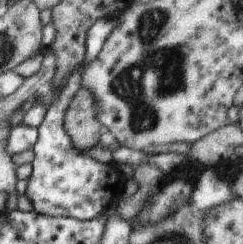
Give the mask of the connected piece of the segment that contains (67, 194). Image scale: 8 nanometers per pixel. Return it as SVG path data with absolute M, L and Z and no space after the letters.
M119 16L100 19L91 26L86 37L86 54L81 64L74 67L68 76L68 81L58 99L50 105L42 123L38 127L38 139L34 144L33 170L29 176L26 197L30 200L35 212L50 217L76 218L91 220L103 214L112 204L118 203L125 191L126 175L120 171L118 164L101 163L92 158L88 152L80 153L74 149L70 136L63 128L65 111L72 97L80 90L82 82L82 67L84 63L94 61L103 48L107 37L115 27Z

